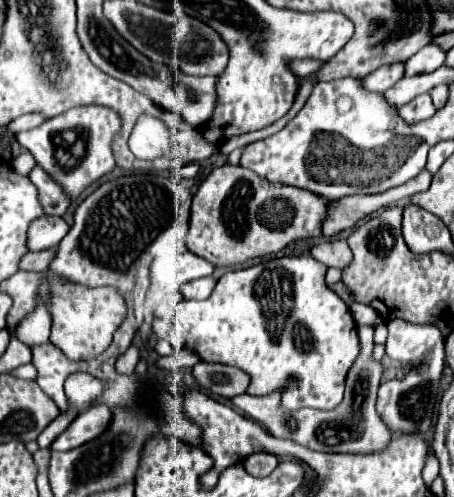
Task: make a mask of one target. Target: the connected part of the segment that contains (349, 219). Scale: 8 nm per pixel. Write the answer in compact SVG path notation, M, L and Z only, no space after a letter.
M424 169L418 177L414 177L406 185L388 189L386 193L352 195L352 197L334 201L334 205L330 205L328 217L324 219L324 237L334 237L346 229L352 229L366 215L372 215L374 211L378 211L382 207L390 207L392 203L396 203L404 197L410 197L418 191L426 191L430 187L430 181L432 181L432 175L430 175L430 171Z

